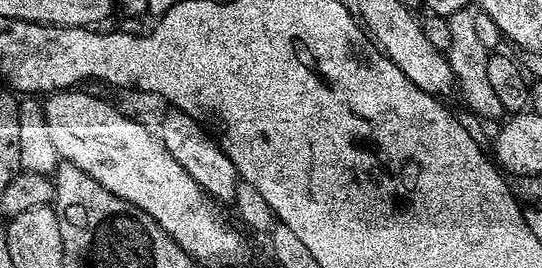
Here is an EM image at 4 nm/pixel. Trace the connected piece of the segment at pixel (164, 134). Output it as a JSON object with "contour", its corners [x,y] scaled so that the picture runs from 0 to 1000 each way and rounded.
{"contour":[[[317,403],[308,418],[315,422],[303,429],[301,455],[295,459],[293,481],[290,478],[290,507],[299,526],[304,563],[312,563],[312,578],[319,578],[319,593],[327,593],[327,608],[334,608],[334,623],[341,623],[349,653],[356,653],[356,668],[386,735],[408,757],[413,757],[411,750],[432,754],[434,716],[445,683],[445,664],[437,623],[423,593],[423,578],[415,578],[404,530],[376,481],[363,444],[356,444],[347,422],[338,422],[327,403]]]}

